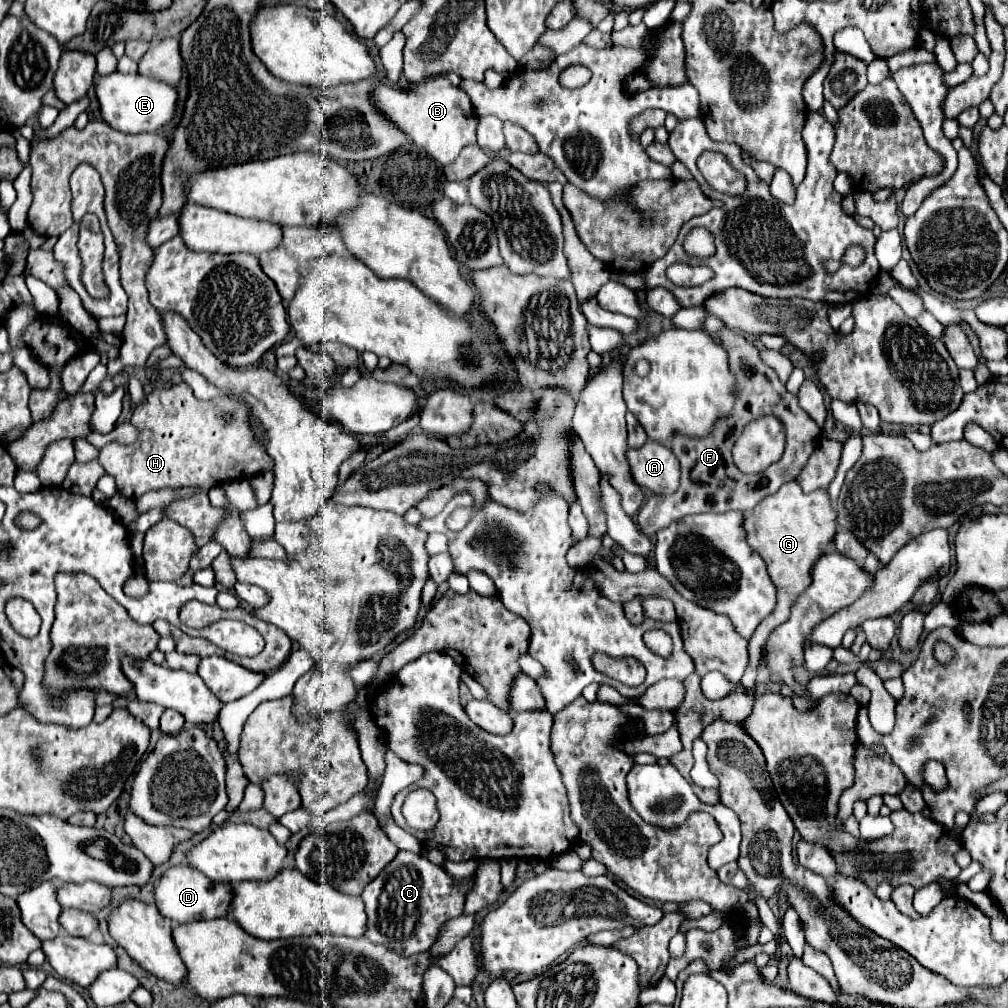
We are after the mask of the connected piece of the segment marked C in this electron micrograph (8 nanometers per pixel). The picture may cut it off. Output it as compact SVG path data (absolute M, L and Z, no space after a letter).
M398 851L386 869L382 869L382 873L370 881L362 893L368 915L364 937L404 957L428 951L438 935L440 925L452 917L462 915L464 895L472 883L462 889L458 889L454 883L456 881L448 877L440 865L430 863L424 855Z

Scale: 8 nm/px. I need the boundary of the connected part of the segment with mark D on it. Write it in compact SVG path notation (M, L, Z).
M174 865L164 871L160 877L156 889L156 907L164 917L170 917L174 923L188 923L196 919L214 919L224 917L228 903L230 903L230 887L222 885L218 881L210 881L206 875L198 873L196 869L190 869L188 865Z

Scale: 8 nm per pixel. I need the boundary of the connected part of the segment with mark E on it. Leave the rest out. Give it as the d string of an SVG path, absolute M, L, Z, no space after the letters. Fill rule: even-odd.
M112 73L112 75L98 75L94 77L94 91L96 99L100 103L102 119L122 133L144 133L144 131L158 131L166 123L172 121L176 111L176 89L144 75L124 75L124 73Z

